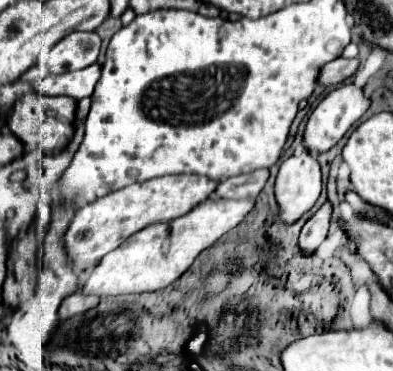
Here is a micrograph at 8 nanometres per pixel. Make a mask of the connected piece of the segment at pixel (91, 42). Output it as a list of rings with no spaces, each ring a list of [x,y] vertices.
[[[71,33],[63,37],[47,57],[49,73],[67,73],[93,65],[97,61],[101,39],[97,33]]]

